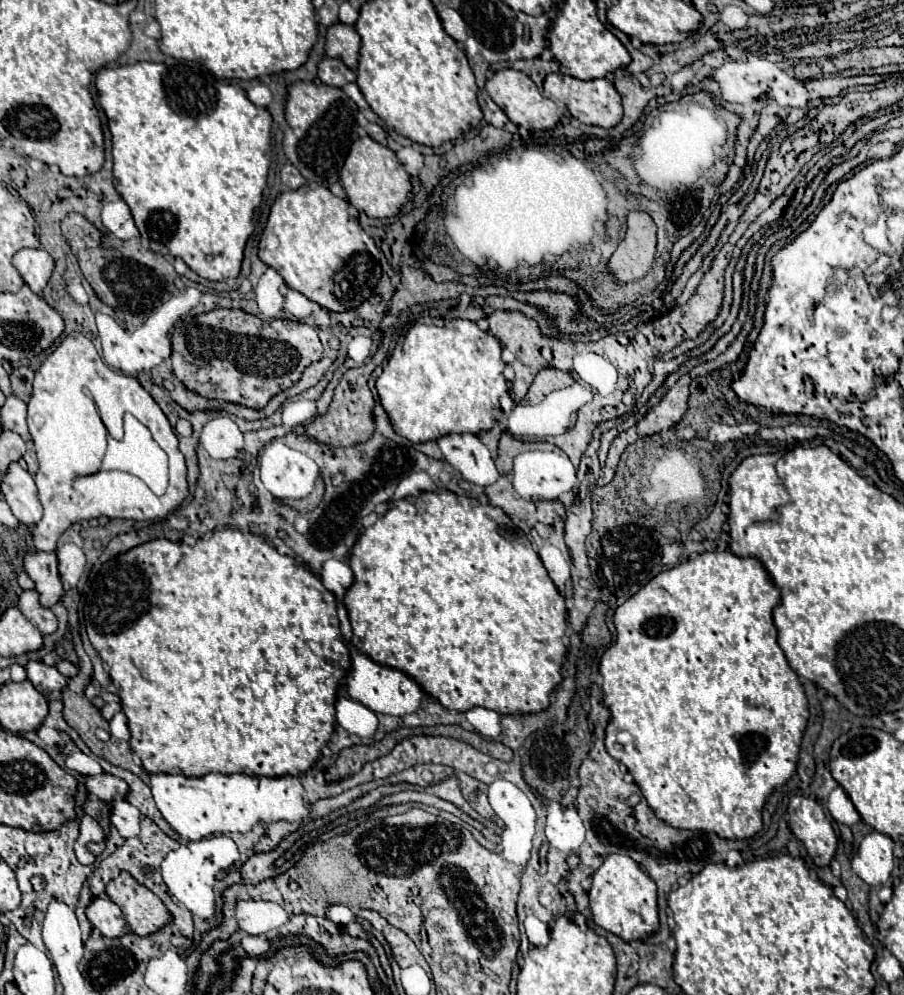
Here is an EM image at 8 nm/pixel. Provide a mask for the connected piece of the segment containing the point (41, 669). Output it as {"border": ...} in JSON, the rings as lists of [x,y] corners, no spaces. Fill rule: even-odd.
{"border":[[[29,661],[25,669],[27,669],[27,679],[43,695],[49,695],[53,691],[63,691],[67,687],[67,679],[55,667],[49,667],[41,661]]]}

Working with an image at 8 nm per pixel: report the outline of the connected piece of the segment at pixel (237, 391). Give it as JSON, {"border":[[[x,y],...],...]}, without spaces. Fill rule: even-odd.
{"border":[[[213,309],[197,317],[181,319],[171,335],[173,375],[193,393],[229,401],[251,409],[263,409],[269,399],[293,387],[307,365],[323,355],[317,331],[301,321],[269,321],[243,313],[241,309]]]}

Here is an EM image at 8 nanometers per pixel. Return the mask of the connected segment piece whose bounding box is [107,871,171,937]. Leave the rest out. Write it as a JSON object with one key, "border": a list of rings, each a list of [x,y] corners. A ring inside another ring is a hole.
{"border":[[[121,871],[119,877],[107,885],[107,895],[125,913],[129,929],[141,937],[153,935],[171,923],[171,913],[163,901],[127,871]]]}

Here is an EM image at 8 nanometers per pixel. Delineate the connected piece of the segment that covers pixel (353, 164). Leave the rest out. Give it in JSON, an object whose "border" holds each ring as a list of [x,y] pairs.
{"border":[[[367,135],[353,143],[353,149],[349,151],[349,157],[345,159],[345,165],[341,169],[341,185],[347,193],[349,203],[371,219],[397,215],[411,193],[411,177],[399,163],[397,155],[389,147],[373,141]]]}

